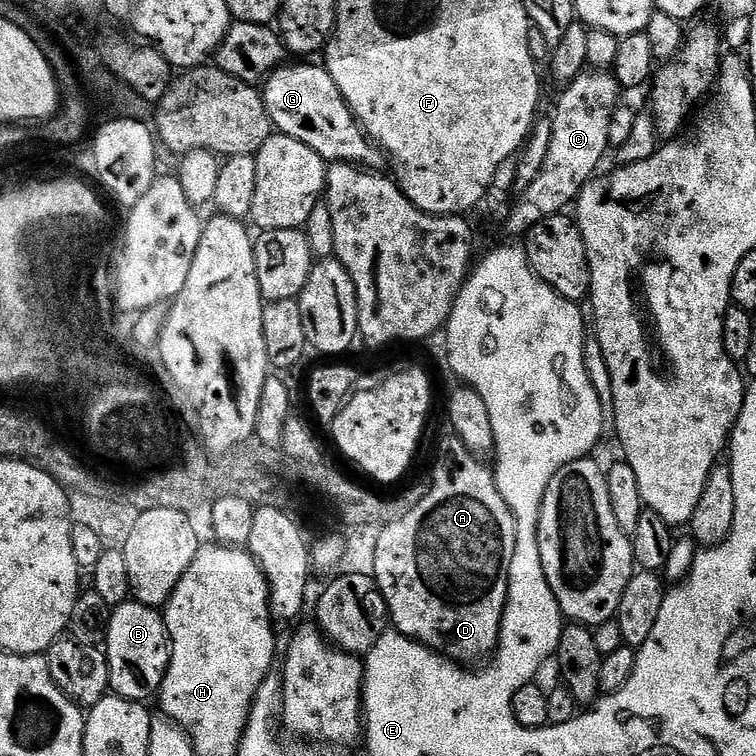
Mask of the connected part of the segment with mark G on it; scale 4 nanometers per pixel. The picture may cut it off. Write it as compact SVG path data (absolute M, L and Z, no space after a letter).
M312 62L296 63L300 64L293 68L277 67L263 81L264 109L272 120L273 129L306 143L325 162L345 161L368 170L378 167L381 149L374 146L364 129L356 123L356 117L348 109L334 78L330 78L327 67L315 68L308 64Z

